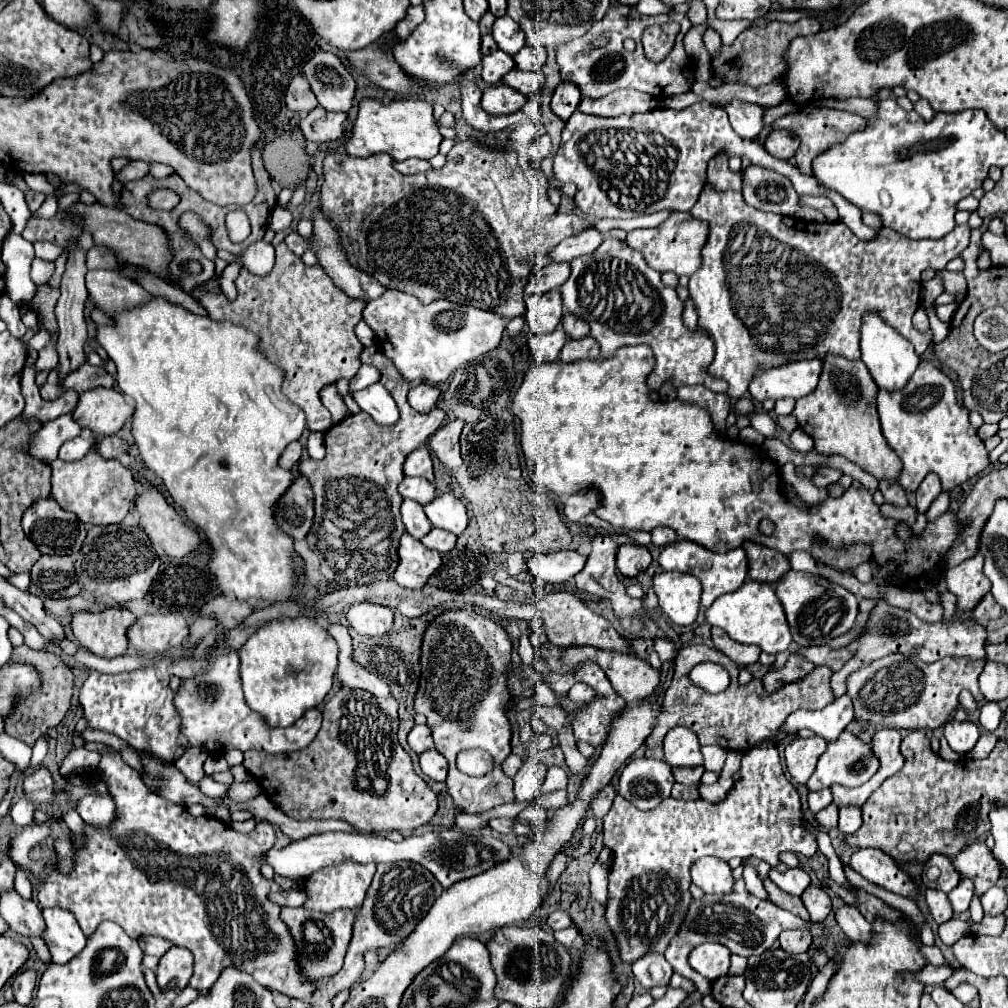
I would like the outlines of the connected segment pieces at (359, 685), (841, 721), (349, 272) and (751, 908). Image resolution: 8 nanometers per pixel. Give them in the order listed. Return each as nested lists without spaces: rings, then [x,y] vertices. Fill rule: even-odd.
[[[329,625],[329,633],[339,645],[339,679],[345,687],[351,689],[363,689],[370,692],[377,699],[385,699],[391,696],[390,688],[371,671],[359,667],[351,659],[351,635],[343,625]]]
[[[843,695],[819,711],[803,711],[803,715],[801,711],[791,713],[783,723],[783,727],[779,729],[779,733],[773,735],[769,741],[757,743],[757,747],[769,747],[769,745],[775,747],[785,737],[793,739],[795,733],[801,729],[801,725],[805,729],[811,729],[825,741],[835,741],[851,721],[853,721],[853,703],[851,699],[847,699],[847,695]]]
[[[315,211],[313,215],[313,235],[313,251],[317,253],[319,263],[325,267],[333,283],[341,291],[345,291],[345,295],[349,295],[351,299],[363,299],[365,303],[383,295],[385,287],[375,277],[365,275],[351,263],[347,263],[347,257],[343,255],[343,249],[337,243],[339,235],[331,227],[331,223],[327,223],[327,219],[321,215],[321,211]]]
[[[737,879],[731,895],[703,895],[703,899],[693,899],[691,901],[685,923],[679,929],[677,937],[669,943],[669,947],[665,951],[665,959],[669,961],[669,965],[673,967],[675,973],[691,979],[697,990],[705,997],[710,994],[708,993],[710,991],[710,981],[697,973],[687,963],[689,953],[699,943],[719,941],[725,947],[729,947],[731,951],[735,951],[735,955],[749,957],[749,955],[765,953],[777,941],[781,931],[785,931],[785,929],[807,929],[807,931],[811,931],[813,939],[821,939],[829,933],[829,929],[823,923],[809,923],[809,921],[793,915],[791,911],[785,911],[785,909],[777,907],[771,901],[763,901],[763,899],[757,899],[753,895],[747,895],[743,879]]]

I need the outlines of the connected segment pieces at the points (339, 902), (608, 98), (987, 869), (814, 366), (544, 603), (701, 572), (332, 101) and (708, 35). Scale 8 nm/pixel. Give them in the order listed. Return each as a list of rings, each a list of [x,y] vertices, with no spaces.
[[[337,863],[335,867],[325,867],[323,871],[317,871],[305,881],[307,901],[303,903],[303,907],[307,907],[309,911],[321,911],[321,913],[331,913],[337,909],[355,911],[363,905],[373,873],[375,873],[375,865],[361,865],[361,863]]]
[[[619,89],[599,99],[583,97],[579,103],[579,111],[589,115],[617,117],[617,115],[633,115],[655,109],[655,97],[647,93],[639,93],[635,89]]]
[[[979,841],[967,845],[959,855],[955,855],[953,867],[963,877],[973,879],[977,895],[983,895],[987,889],[991,889],[997,883],[999,873],[1001,873],[999,861],[993,857],[987,845]]]
[[[805,359],[789,363],[785,367],[759,371],[749,385],[749,393],[759,403],[763,403],[765,399],[777,401],[783,397],[799,399],[815,391],[821,371],[821,359]]]
[[[553,591],[547,597],[543,597],[541,601],[537,601],[537,611],[539,611],[541,619],[545,621],[545,635],[547,635],[547,639],[551,643],[555,643],[555,645],[593,645],[597,649],[607,649],[607,651],[611,649],[611,651],[621,651],[621,653],[635,655],[631,643],[627,643],[605,617],[595,615],[573,593]]]
[[[681,539],[681,541],[675,541],[675,543],[661,549],[659,565],[665,571],[685,571],[685,573],[695,575],[703,583],[703,597],[701,597],[703,607],[709,607],[719,595],[739,589],[743,585],[743,581],[747,579],[747,557],[743,555],[741,547],[731,549],[727,553],[713,553],[699,543],[691,543],[687,539]]]
[[[331,51],[315,53],[307,61],[303,71],[323,109],[327,111],[351,109],[357,83],[337,53]]]
[[[708,28],[703,35],[703,41],[709,53],[710,59],[716,57],[722,45],[720,35],[715,30]]]

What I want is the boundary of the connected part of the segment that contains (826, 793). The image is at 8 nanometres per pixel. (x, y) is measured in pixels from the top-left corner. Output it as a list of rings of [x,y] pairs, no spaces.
[[[829,789],[809,793],[809,811],[815,815],[815,813],[819,813],[821,809],[825,809],[831,801],[833,801],[833,797],[831,797],[831,791],[829,791]]]

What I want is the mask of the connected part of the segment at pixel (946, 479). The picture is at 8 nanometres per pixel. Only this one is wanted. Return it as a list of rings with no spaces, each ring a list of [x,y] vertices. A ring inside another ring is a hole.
[[[929,361],[919,363],[903,391],[879,391],[877,409],[883,435],[903,463],[899,483],[907,491],[915,491],[929,471],[939,475],[945,491],[951,491],[991,465],[989,451],[969,423],[969,411],[957,403],[955,385]]]

